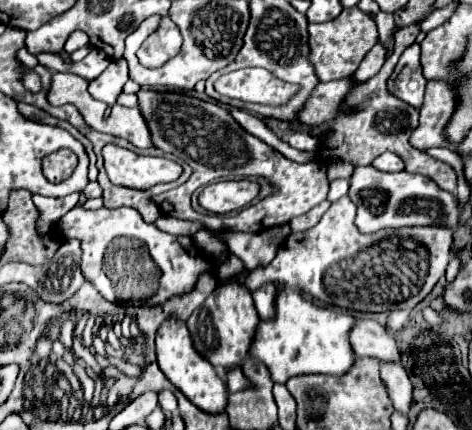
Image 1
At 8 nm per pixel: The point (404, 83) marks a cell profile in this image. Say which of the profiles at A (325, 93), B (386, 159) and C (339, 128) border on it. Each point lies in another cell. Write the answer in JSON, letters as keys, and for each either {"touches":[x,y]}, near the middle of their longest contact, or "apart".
{"A":"apart","B":"apart","C":{"touches":[391,74]}}

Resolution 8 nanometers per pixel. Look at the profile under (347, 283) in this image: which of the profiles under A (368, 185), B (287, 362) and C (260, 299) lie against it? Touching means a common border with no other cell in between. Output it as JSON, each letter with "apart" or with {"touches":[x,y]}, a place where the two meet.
{"A":{"touches":[390,228]},"B":{"touches":[341,307]},"C":{"touches":[265,283]}}

